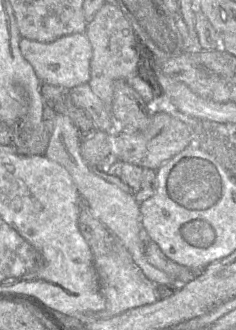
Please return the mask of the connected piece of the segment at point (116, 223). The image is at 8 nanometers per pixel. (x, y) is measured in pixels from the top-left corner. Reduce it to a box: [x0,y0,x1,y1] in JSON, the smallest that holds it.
[45,114,176,285]

